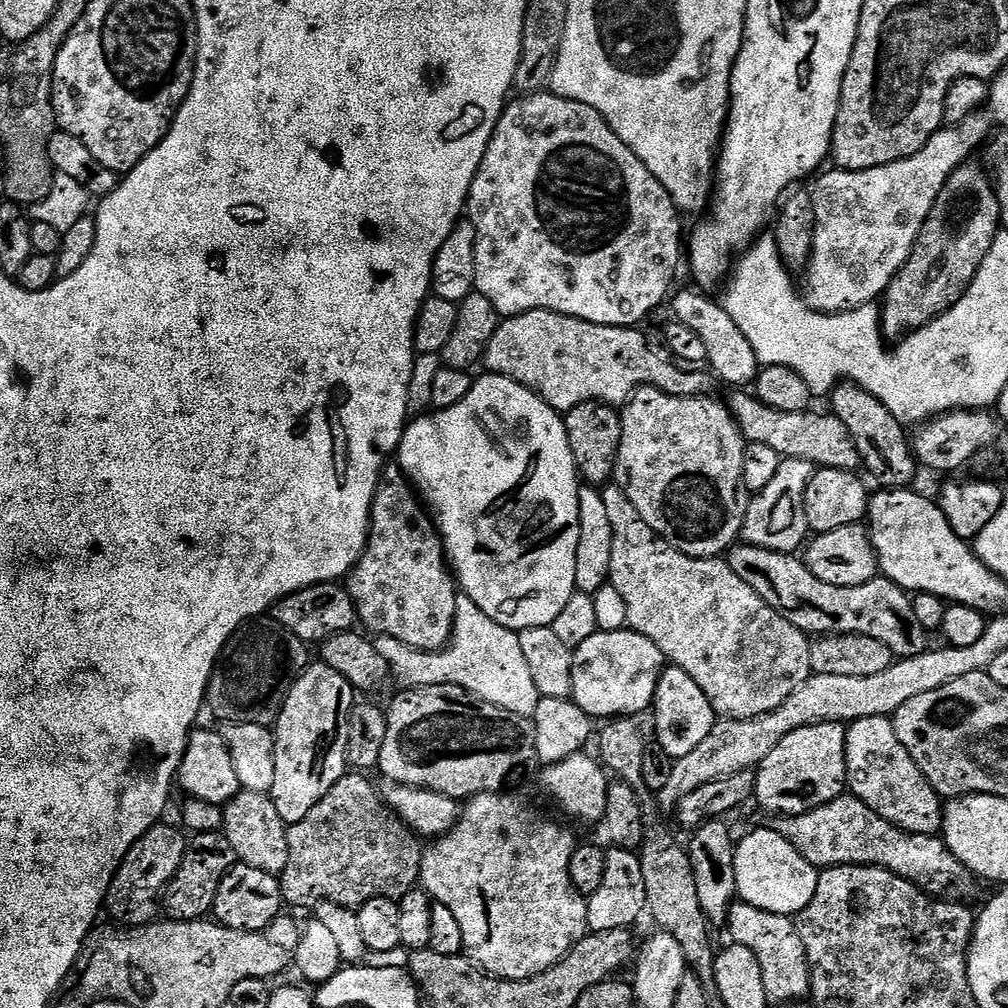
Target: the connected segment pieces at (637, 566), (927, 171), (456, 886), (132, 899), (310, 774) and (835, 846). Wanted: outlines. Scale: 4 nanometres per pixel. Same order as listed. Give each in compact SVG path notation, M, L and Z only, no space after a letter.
M605 487L600 494L602 502L606 502L606 515L610 517L612 527L608 579L610 585L622 594L622 599L626 602L627 627L631 631L650 638L650 642L654 642L654 646L658 646L658 650L662 650L665 661L671 667L686 670L686 674L690 674L690 678L694 678L694 682L698 682L698 686L702 686L702 694L706 694L706 698L710 698L710 706L716 711L717 717L725 720L745 720L746 718L758 718L758 714L768 714L770 710L778 710L778 706L782 706L782 702L786 702L786 698L790 698L790 694L794 694L794 690L798 690L798 686L802 686L802 682L806 682L806 678L810 678L814 674L810 662L810 650L812 649L810 636L798 626L788 622L780 610L771 608L746 582L742 582L741 578L734 574L723 559L699 560L693 556L682 554L674 546L670 546L670 542L663 540L657 532L650 530L650 526L646 526L646 522L642 522L642 514L638 514L638 510L634 510L634 502L630 502L623 487L612 487Z
M973 114L965 118L960 124L941 127L940 131L926 142L926 146L922 146L922 150L918 150L913 156L902 158L898 162L890 162L886 166L878 166L870 170L858 170L857 172L846 172L843 170L825 171L819 177L816 188L811 189L812 201L814 202L814 214L816 215L816 233L814 234L814 246L812 247L812 255L808 258L808 266L806 275L808 275L808 296L806 292L806 303L808 307L816 309L817 312L853 312L858 306L870 304L879 301L883 297L884 292L888 289L889 284L898 274L898 270L906 262L906 258L910 258L914 242L918 238L918 234L922 230L922 226L926 222L926 218L930 214L930 210L934 206L934 202L938 198L938 194L942 190L942 186L950 178L950 174L958 165L965 163L969 159L968 156L980 143L989 139L988 131L992 128L992 120L988 116L980 116L982 114Z
M487 792L481 796L471 797L463 805L456 825L449 832L444 833L443 836L433 839L429 843L432 844L429 848L427 845L423 849L424 857L420 863L419 883L435 903L446 906L446 910L451 910L454 913L454 919L457 920L458 927L462 929L462 942L468 959L477 968L483 968L485 972L497 976L500 980L525 980L550 970L583 936L589 935L588 901L585 896L578 894L574 882L570 882L570 858L576 849L578 837L570 829L563 828L558 821L551 820L550 817L543 816L538 809L532 808L530 801L523 800L522 797L516 795L520 794Z
M167 822L155 824L125 854L124 861L120 863L110 882L106 897L106 912L116 919L113 921L117 925L137 928L157 919L156 904L158 908L162 893L174 878L178 866L182 866L182 858L188 852L189 841L185 833L177 828Z
M323 662L309 663L294 682L274 725L274 786L270 795L285 824L302 822L349 771L348 715L353 703L352 684Z
M845 794L797 816L778 816L771 821L773 832L782 834L806 862L817 868L837 868L843 864L869 864L871 868L887 868L895 876L924 889L933 897L940 898L951 888L964 888L970 881L969 872L962 862L950 854L939 835L916 836L904 832L895 824L882 818L856 796Z

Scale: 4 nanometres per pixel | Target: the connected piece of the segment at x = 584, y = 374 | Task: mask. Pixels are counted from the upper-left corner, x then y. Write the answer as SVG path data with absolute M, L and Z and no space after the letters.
M530 310L501 319L494 330L494 338L490 338L486 346L482 364L483 367L488 367L485 369L491 375L505 376L526 386L561 414L569 412L571 408L582 402L591 400L596 400L599 404L623 406L627 404L637 388L645 386L657 388L671 396L702 396L709 391L707 371L689 370L677 363L675 359L664 356L659 356L648 345L647 338L635 327L602 326L550 310Z

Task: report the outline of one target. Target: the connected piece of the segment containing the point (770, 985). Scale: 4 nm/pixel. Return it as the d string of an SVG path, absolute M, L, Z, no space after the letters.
M743 902L733 903L728 911L728 922L726 931L729 932L729 939L738 945L746 946L754 952L754 956L758 959L758 964L762 967L762 986L766 986L766 990L770 994L774 994L780 1000L800 1000L809 995L812 979L810 978L810 970L808 959L806 958L805 943L802 942L802 936L797 930L795 921L789 917L778 914L771 914L770 911L758 910L757 907L750 906Z

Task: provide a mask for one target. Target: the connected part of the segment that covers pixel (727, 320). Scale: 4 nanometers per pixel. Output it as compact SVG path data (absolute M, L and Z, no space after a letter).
M700 290L695 291L680 293L677 291L670 300L670 305L672 304L671 315L679 324L684 324L690 330L694 330L694 334L698 334L702 346L706 346L707 367L711 369L714 376L714 371L716 371L716 376L722 383L736 384L732 386L751 385L762 365L754 354L754 348L747 341L746 334L742 334L742 330L738 330L738 322L734 322L734 318L730 318L730 314L724 308L723 303L716 301L715 304L708 297L711 295Z

